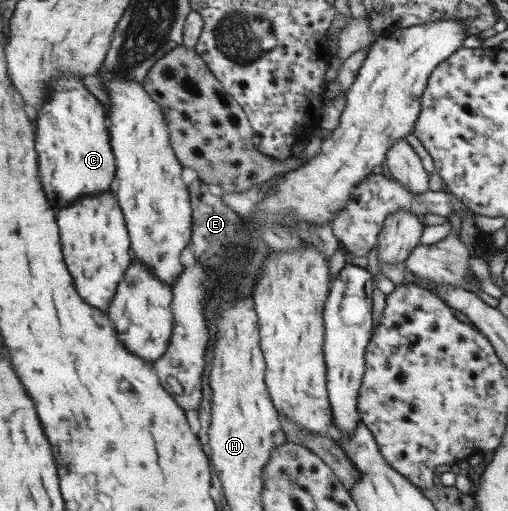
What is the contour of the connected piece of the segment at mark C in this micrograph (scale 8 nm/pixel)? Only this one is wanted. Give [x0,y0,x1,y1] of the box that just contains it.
[36,73,117,208]

